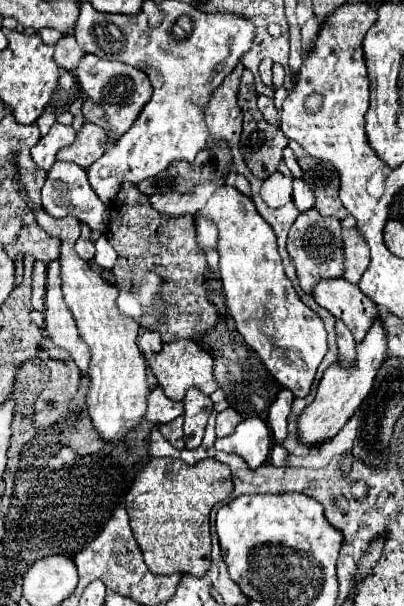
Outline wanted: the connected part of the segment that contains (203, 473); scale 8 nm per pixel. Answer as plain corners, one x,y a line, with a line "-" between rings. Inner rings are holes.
152,458
136,476
130,492
124,495
124,505
134,538
144,554
148,570
154,574
190,574
204,576
210,568
210,510
214,504
226,500
232,492
230,468
214,458
206,458
194,466
188,466
176,458

